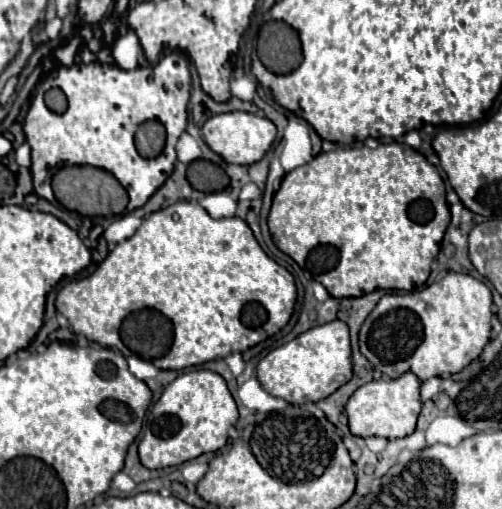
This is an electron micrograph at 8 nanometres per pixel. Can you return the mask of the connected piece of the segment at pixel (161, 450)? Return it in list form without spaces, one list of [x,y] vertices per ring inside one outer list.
[[[209,370],[179,374],[161,394],[147,416],[139,442],[139,460],[149,470],[179,466],[205,452],[217,452],[227,442],[229,428],[237,422],[237,406],[225,380]]]

